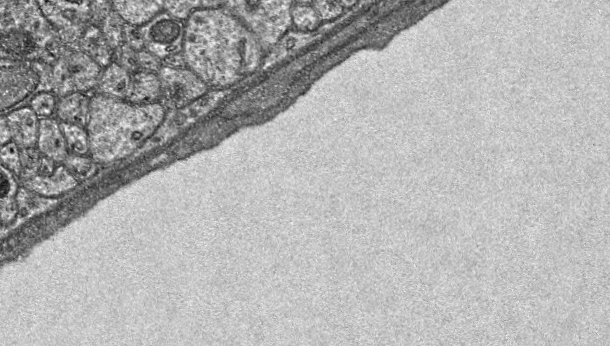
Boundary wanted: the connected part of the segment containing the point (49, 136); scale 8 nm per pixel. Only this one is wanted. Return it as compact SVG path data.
M54 115L39 118L36 147L41 155L51 158L57 165L63 164L68 149L60 121Z

